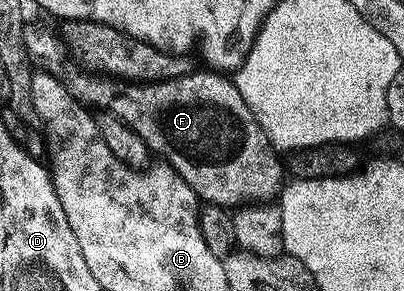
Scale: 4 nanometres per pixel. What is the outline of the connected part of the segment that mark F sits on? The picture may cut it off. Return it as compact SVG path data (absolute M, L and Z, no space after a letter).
M213 69L191 70L184 77L176 77L159 83L128 83L111 79L109 75L75 70L75 75L65 76L67 89L79 103L87 108L98 107L101 112L111 111L124 125L128 125L141 137L155 156L169 163L188 185L192 185L203 204L237 209L243 205L266 205L279 194L284 186L284 163L270 138L256 121L252 109L244 105L240 89L233 78Z

